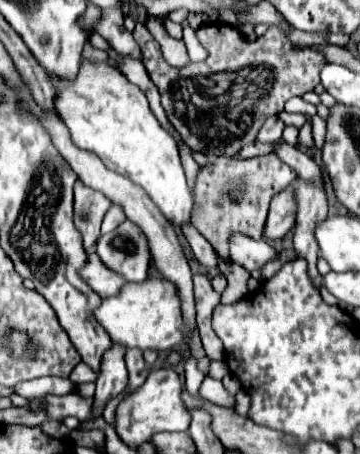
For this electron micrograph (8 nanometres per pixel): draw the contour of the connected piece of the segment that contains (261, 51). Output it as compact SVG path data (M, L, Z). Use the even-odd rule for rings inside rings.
M137 21L133 37L141 47L143 65L161 93L161 105L169 123L193 151L209 157L233 157L243 145L257 137L259 127L269 115L277 115L285 101L313 91L319 85L319 71L325 57L313 49L297 49L277 29L269 27L263 37L247 41L235 27L211 23L195 31L209 57L201 63L189 61L183 67L171 67L161 53L161 45L147 27Z

